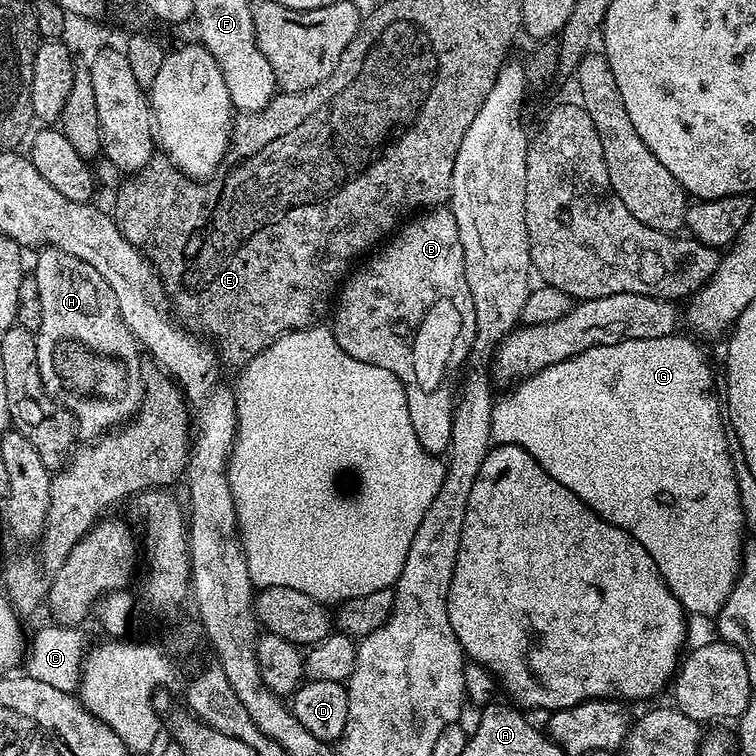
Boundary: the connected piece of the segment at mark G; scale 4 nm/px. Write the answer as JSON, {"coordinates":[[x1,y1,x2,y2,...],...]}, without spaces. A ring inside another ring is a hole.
{"coordinates":[[673,334,663,336,662,338,638,338,637,340,623,340,614,346,594,346,590,350,586,350,582,354,572,356,569,360,562,362,554,362,552,366,546,366,546,370,538,370,538,374,528,376,525,380,519,381,504,397,497,399,492,406,492,421,490,422,490,430,492,431,492,443,497,444,517,444,522,446,522,450,526,450,526,454,530,454,530,458,534,458,534,462,538,462,538,466,542,466,542,470,546,470,546,474,550,474,550,478,554,478,554,482,558,482,562,486,566,486,566,490,570,490,586,505,586,507,599,514,606,522,610,522,614,526,618,526,626,534,630,534,630,538,634,538,642,546,642,550,646,550,646,554,650,554,650,558,654,558,654,566,658,566,658,570,662,574,662,578,666,582,666,586,674,594,674,598,678,598,678,602,688,614,706,614,713,618,719,616,722,606,726,602,726,598,730,598,730,590,734,590,736,579,740,577,740,561,742,559,742,549,746,543,746,521,744,511,740,505,740,491,738,490,738,482,736,481,736,471,734,470,734,462,732,454,733,445,730,443,730,432,726,427,726,416,722,411,722,400,716,397,716,380,712,377,712,368,708,365,708,360,704,357,704,352,695,344,695,339,687,340,681,334]]}

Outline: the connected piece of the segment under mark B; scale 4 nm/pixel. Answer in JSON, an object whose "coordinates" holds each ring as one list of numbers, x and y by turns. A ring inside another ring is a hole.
{"coordinates":[[451,207,434,208,412,219,379,249,381,252,365,268,357,267,343,281,330,327,338,346,342,346,350,358,382,366,382,370,390,370,399,378,406,394,410,422,414,422,414,434,418,434,418,442,422,442,427,452,444,454,452,447,454,388,448,383,460,360,467,361,472,350,476,333,474,298,470,298,462,238,458,238,458,222]]}

